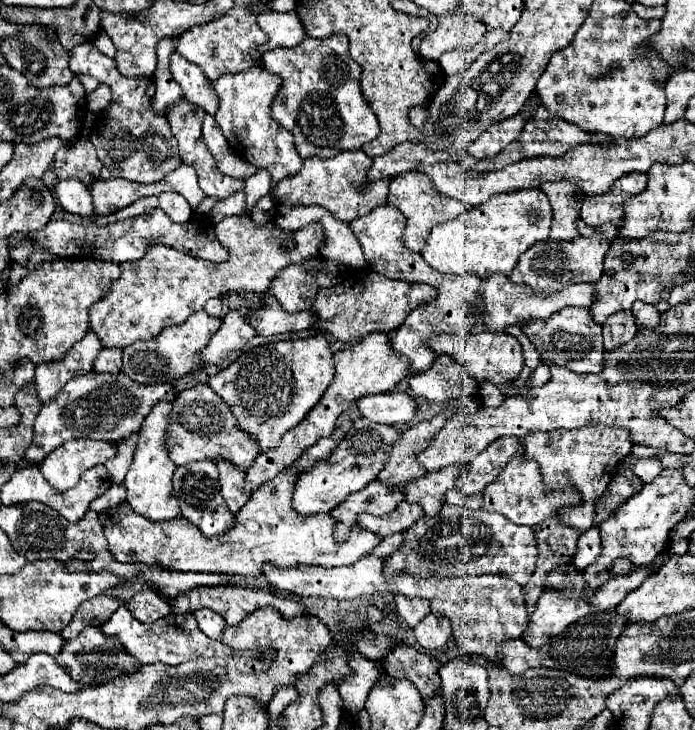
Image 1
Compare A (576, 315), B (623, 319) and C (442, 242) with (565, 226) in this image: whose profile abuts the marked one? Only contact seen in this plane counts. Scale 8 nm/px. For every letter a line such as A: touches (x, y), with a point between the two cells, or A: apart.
A: apart
B: apart
C: touches (551, 209)

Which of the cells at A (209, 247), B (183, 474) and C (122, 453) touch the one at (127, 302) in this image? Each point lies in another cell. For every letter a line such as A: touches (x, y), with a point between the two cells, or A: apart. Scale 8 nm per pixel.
A: touches (185, 254)
B: apart
C: apart

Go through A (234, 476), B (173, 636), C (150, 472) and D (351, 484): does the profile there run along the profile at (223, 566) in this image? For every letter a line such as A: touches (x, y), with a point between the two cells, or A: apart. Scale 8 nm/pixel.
A: touches (244, 503)
B: apart
C: touches (146, 517)
D: touches (298, 480)

